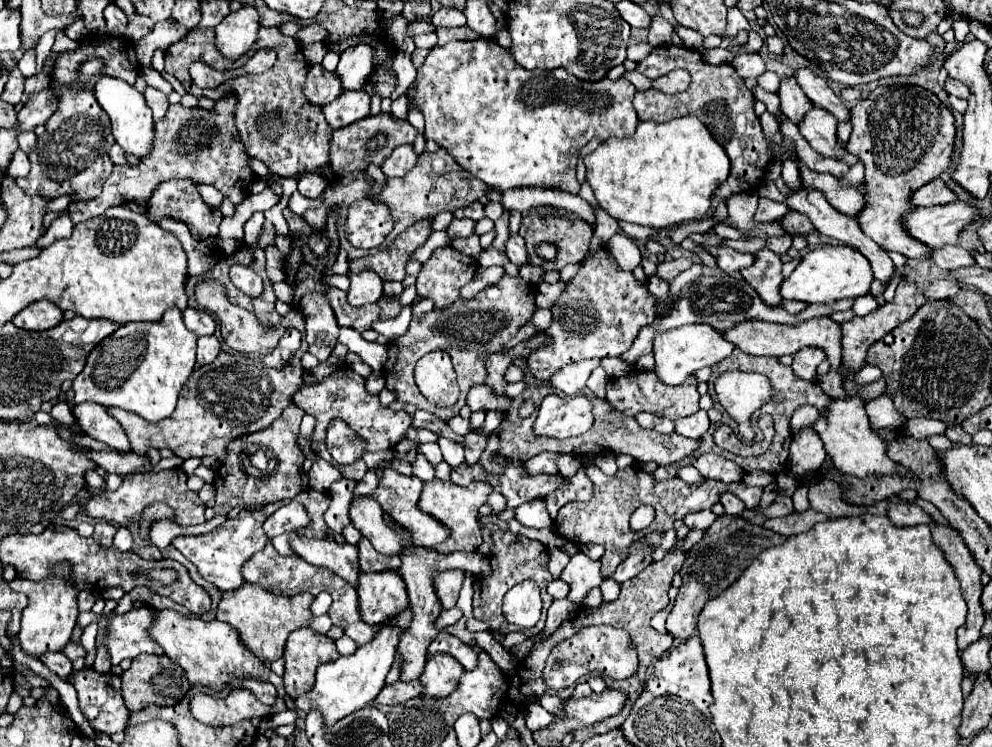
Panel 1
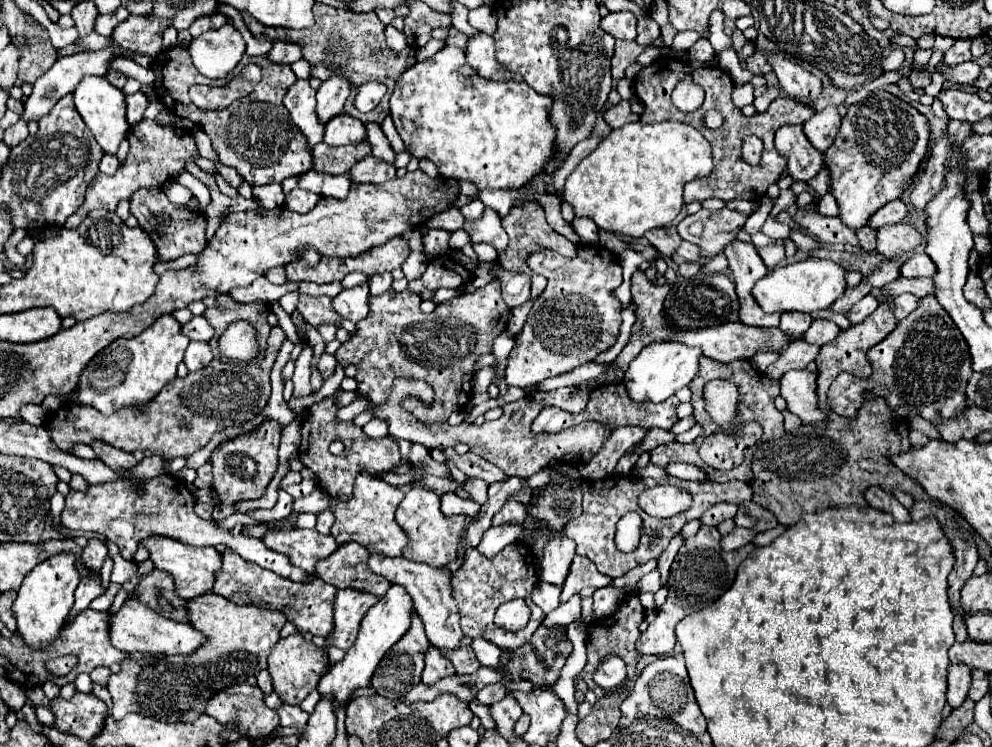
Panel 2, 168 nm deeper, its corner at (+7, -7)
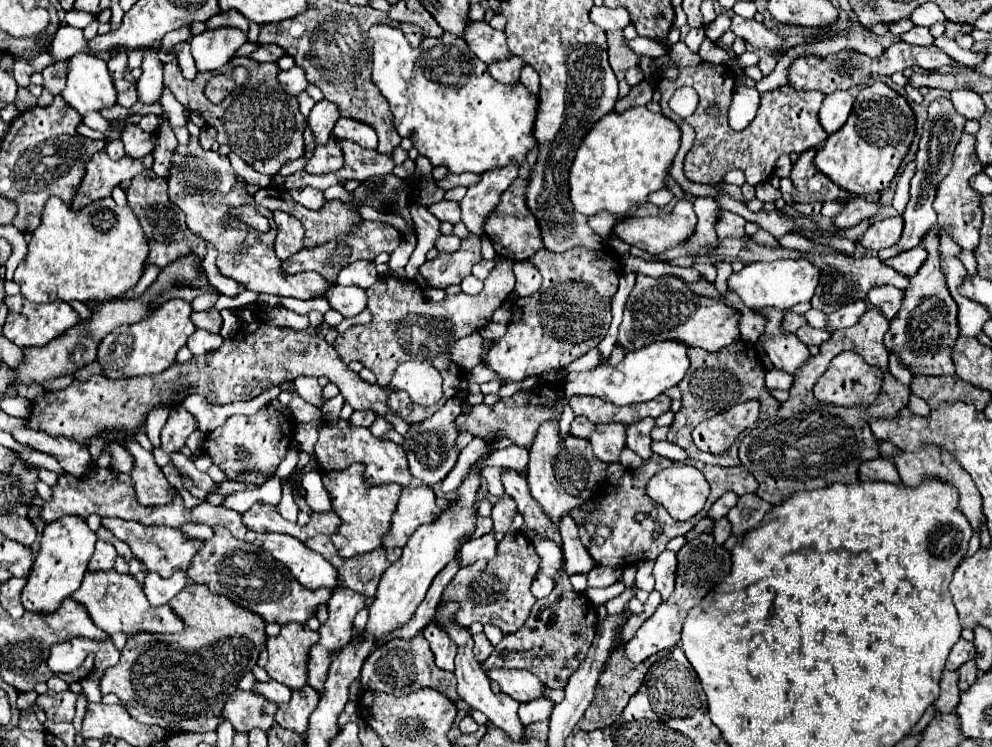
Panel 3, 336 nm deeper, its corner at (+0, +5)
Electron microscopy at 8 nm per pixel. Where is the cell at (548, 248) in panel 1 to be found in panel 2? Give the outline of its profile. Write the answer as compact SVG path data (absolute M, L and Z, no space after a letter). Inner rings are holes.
M602 244L578 246L576 258L558 256L554 250L538 250L528 256L526 264L532 272L546 276L548 286L536 298L508 358L506 384L522 388L592 362L600 352L614 346L622 324L622 304L610 292L610 288L622 284L622 268L616 256Z

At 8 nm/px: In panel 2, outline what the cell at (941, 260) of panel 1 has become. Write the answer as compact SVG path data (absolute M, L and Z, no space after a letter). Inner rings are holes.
M914 254L902 268L900 274L906 278L918 278L918 276L934 276L936 274L934 262L930 262L928 254Z

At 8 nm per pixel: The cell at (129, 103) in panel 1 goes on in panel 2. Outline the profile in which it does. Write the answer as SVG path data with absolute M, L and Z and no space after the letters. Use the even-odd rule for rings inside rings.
M88 76L74 90L74 104L80 116L84 118L86 126L94 132L98 144L104 148L106 154L116 154L120 142L128 136L130 124L126 122L126 102L120 88L112 86L104 76Z

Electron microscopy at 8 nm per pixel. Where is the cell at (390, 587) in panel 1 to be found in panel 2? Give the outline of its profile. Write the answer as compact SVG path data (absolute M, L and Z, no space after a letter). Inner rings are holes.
M354 588L338 590L336 604L334 604L334 634L326 640L328 646L338 646L342 650L348 650L358 636L362 618L366 612L378 602L380 598L374 594L366 594Z

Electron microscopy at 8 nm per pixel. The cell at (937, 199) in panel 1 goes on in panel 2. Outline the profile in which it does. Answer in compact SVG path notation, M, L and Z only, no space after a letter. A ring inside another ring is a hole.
M898 198L896 202L886 204L882 210L878 210L878 212L872 216L870 228L880 228L880 226L884 226L884 224L900 222L900 220L904 220L908 214L910 214L910 206L906 206L906 202Z

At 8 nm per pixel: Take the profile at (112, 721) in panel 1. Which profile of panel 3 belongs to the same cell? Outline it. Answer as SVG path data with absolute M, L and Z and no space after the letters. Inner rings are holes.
M69 690L61 694L47 692L37 696L35 706L39 706L47 714L47 718L53 722L71 722L75 716L75 700L77 700L77 694Z

